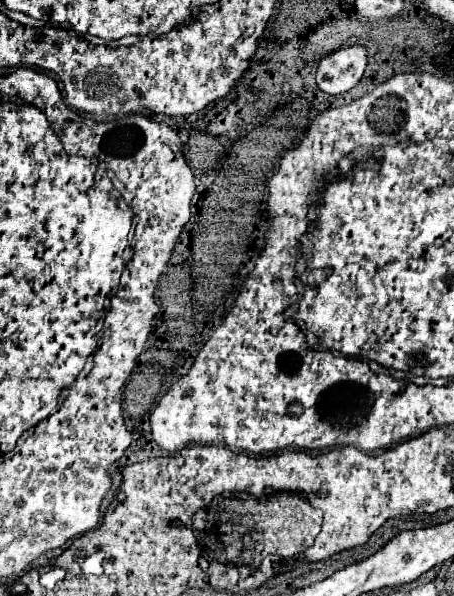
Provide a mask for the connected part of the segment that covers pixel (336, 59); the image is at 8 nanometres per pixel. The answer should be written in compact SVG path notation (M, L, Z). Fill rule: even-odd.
M351 45L337 49L319 63L316 83L329 95L341 95L353 89L367 69L367 49L363 45Z

